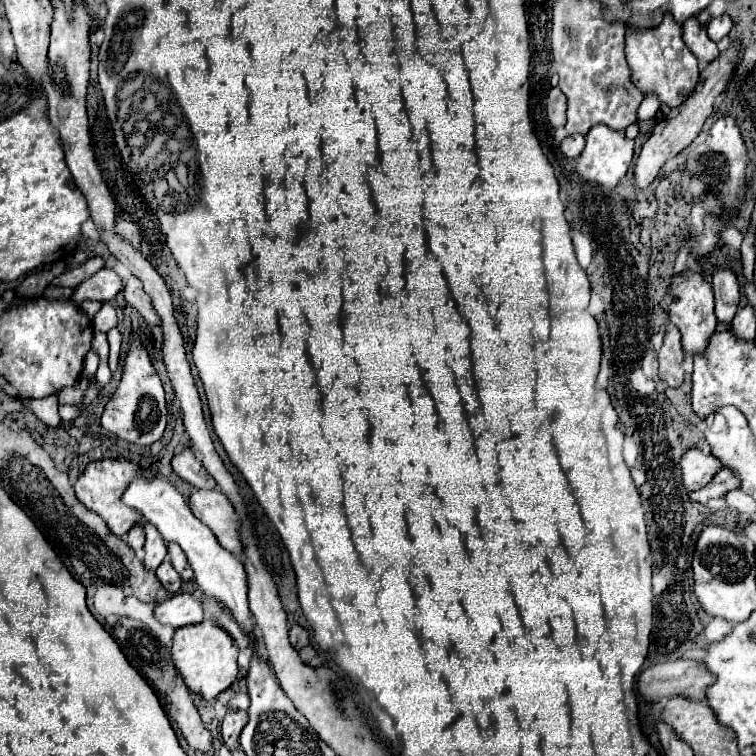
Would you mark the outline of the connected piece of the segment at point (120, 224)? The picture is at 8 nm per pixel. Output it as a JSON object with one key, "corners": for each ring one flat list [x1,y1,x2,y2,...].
{"corners":[[117,221,115,223,115,233,123,235,123,239,133,245,133,249,139,249,141,233,139,233,139,229,137,229,135,223,131,223,131,221]]}

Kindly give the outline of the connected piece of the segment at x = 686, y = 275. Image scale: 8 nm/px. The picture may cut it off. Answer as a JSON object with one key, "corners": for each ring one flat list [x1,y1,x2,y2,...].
{"corners":[[693,269,681,271,679,279,681,281,669,283,669,287,667,287,667,295,671,297,669,319,681,331,681,343,683,343,685,353,699,353,707,347,707,341,717,327,717,317,713,313,713,289,705,281,705,277,699,271,693,271]]}

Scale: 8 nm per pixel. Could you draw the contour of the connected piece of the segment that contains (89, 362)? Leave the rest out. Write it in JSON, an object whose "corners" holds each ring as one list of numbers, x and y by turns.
{"corners":[[89,351,85,357,85,363,83,363,83,375,95,375,97,367,99,367,99,355]]}

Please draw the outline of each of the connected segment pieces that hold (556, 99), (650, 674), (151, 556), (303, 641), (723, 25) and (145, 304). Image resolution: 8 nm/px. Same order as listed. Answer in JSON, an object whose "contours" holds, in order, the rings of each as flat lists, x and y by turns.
{"contours":[[[553,87,549,91,549,103,547,103,547,119,551,127,563,127,565,125,565,115,567,111,567,97,563,97,559,87]],[[679,659,647,667,639,675,639,691,647,701,659,701,671,695,683,695,695,701,707,701,707,687,715,675,707,673,701,661]],[[145,523,145,559,143,559,143,565,147,569,157,569,161,565,161,561,165,559,167,555,167,543,163,541,163,537,159,535,159,531,151,525,151,523]],[[293,625,293,627,289,629,289,641,291,641,291,645,293,645,295,649,305,647,305,645,309,643,309,633,307,633,307,629,303,629,303,627,299,627,299,625]],[[721,15,721,17,711,19,711,21,707,23,707,33,709,33,711,41,723,39,723,37,729,33,731,25,733,25,733,23,731,23,731,17,729,17,729,15]],[[131,275,129,281,125,281,125,285,123,285,123,297,125,297,125,301,131,307,135,307,143,315,143,319,147,323,159,325,159,317,157,317,157,313,155,313,155,309,151,305,151,297,143,291,143,285,141,285,141,281,137,277]]]}

